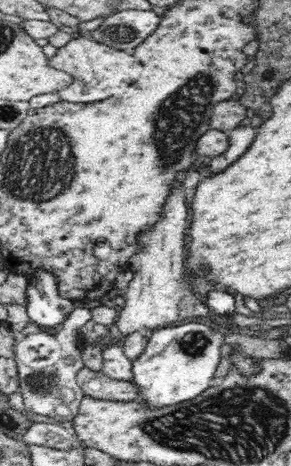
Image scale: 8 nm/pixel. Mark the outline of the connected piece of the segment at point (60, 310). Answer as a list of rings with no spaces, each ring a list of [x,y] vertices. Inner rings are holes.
[[[42,269],[36,271],[35,276],[27,276],[26,307],[30,322],[55,329],[57,325],[63,324],[77,307],[92,310],[104,305],[99,300],[86,300],[78,304],[64,299],[59,296],[57,278],[49,272],[43,272]]]

